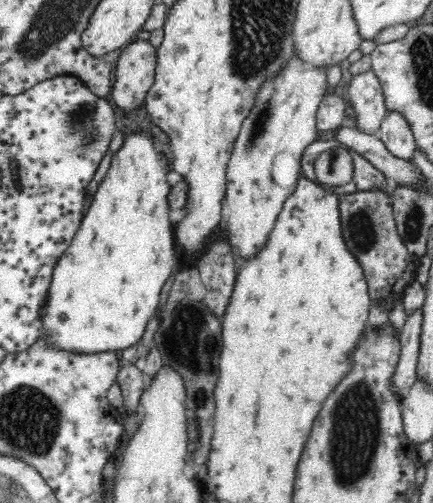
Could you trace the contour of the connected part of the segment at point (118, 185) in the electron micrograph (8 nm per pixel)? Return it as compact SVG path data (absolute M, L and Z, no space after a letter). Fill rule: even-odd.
M145 127L129 134L123 146L115 152L93 202L75 233L69 248L57 262L51 278L43 310L44 332L51 342L74 351L121 351L134 345L145 332L149 319L156 314L161 290L171 276L177 261L175 257L176 226L169 220L171 185L167 174L171 163L167 155L155 146L155 138Z

